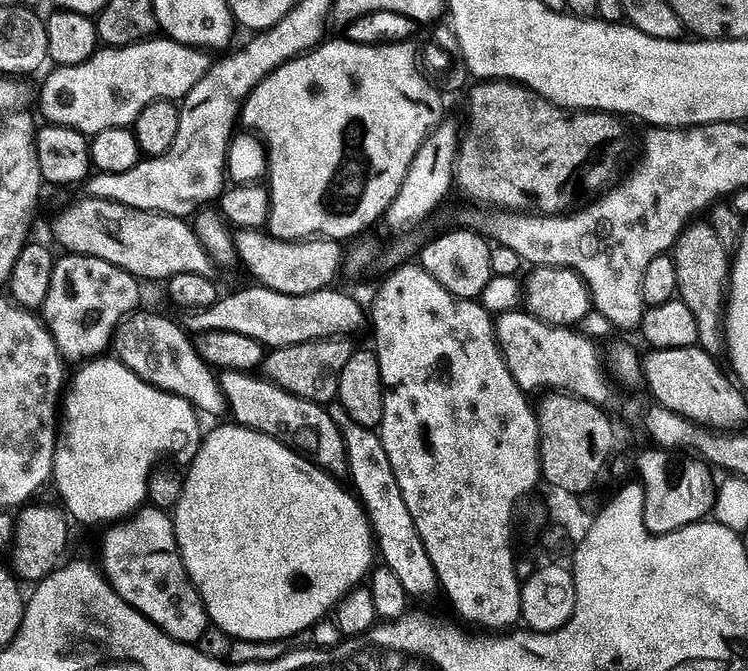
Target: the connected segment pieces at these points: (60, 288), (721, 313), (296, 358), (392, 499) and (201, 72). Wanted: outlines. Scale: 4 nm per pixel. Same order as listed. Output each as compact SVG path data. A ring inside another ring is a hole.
M61 255L54 266L54 278L50 278L50 294L46 294L42 319L65 361L87 362L103 357L113 347L113 340L120 324L137 311L140 287L140 280L110 262L102 261L101 258Z
M695 221L685 228L676 242L672 257L675 264L677 297L688 306L697 319L699 347L716 358L723 353L726 346L723 319L726 315L732 260L729 249L727 252L717 232L702 221Z
M337 338L271 349L265 355L262 376L282 390L306 398L306 402L328 406L331 400L333 403L339 397L342 374L346 372L346 362L350 362L354 351L352 342L348 338Z
M335 409L332 415L343 434L347 449L348 478L351 478L353 491L368 515L373 541L379 557L381 554L383 558L383 565L396 574L404 593L411 599L430 597L439 589L439 580L429 555L426 554L426 548L417 536L413 518L406 510L405 499L402 498L393 466L386 455L386 448L382 446L379 433L354 423L343 409Z
M167 38L144 40L124 48L102 48L82 66L52 70L40 96L44 120L89 137L103 130L131 127L146 106L159 100L185 100L212 69L214 60L208 56L207 51Z

